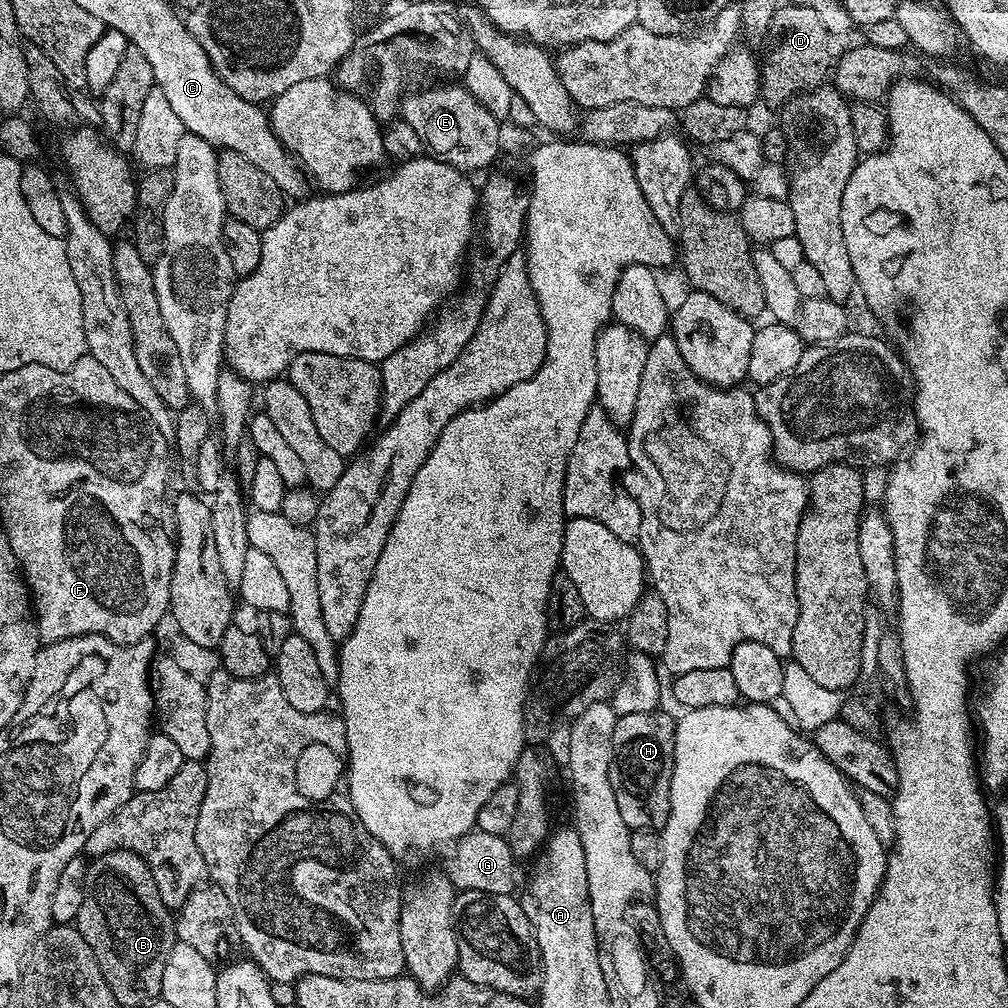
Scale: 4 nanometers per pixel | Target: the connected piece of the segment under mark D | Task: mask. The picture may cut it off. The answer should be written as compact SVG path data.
M788 2L788 5L786 6L782 4L777 7L775 14L772 16L772 32L774 33L773 38L775 37L774 42L766 56L766 62L763 61L763 64L761 65L761 99L763 100L763 103L766 102L770 106L777 106L777 108L780 108L787 104L793 96L799 95L801 92L812 91L816 87L821 87L827 81L825 78L827 74L829 77L832 68L831 64L834 60L834 52L832 56L832 48L830 46L832 35L826 30L825 26L822 25L822 20L818 17L818 14L816 14L814 10L811 10L810 7L798 6L795 2Z

